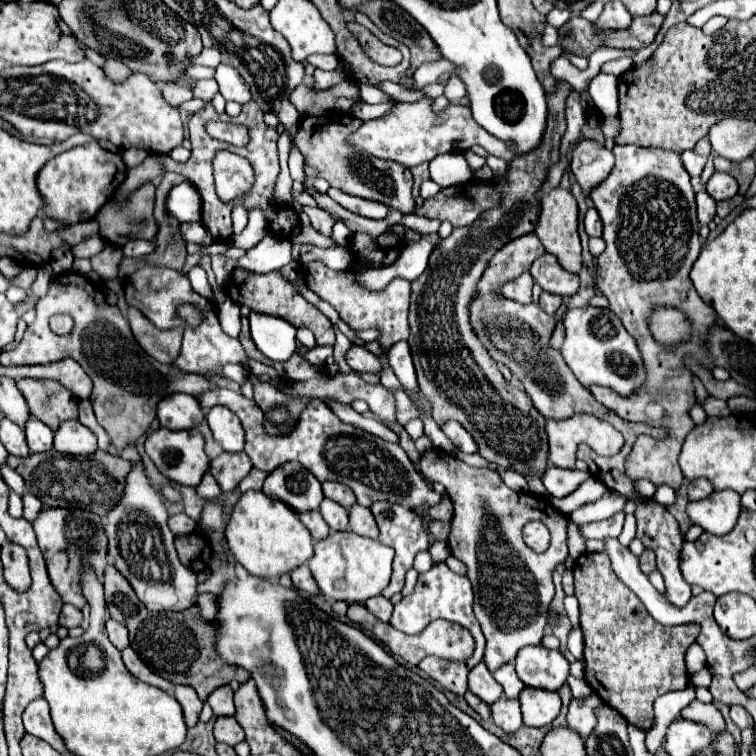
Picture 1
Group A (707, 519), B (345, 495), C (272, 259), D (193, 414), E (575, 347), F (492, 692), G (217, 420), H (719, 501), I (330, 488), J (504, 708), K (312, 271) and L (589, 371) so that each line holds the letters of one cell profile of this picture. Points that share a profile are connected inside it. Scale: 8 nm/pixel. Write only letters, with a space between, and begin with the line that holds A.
A H
B I
C
D
E L
F
G
J
K

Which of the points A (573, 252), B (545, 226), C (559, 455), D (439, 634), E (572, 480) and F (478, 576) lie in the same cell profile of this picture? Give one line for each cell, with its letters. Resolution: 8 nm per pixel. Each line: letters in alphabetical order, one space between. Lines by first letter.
A B
C
D
E
F

